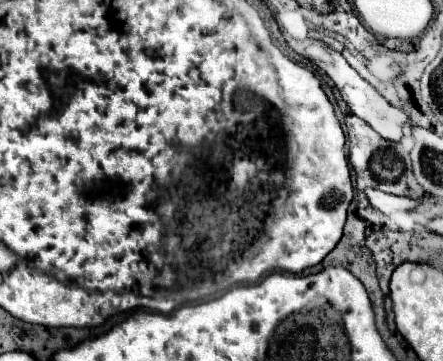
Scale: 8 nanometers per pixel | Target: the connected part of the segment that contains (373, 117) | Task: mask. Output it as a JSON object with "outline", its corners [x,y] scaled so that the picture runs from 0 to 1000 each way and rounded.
{"outline":[[[646,102],[646,119],[650,119],[650,130],[655,130],[659,141],[668,141],[668,147],[682,152],[686,163],[704,169],[718,191],[727,191],[727,197],[754,224],[758,247],[772,258],[772,274],[781,280],[781,291],[790,296],[790,307],[795,307],[804,324],[822,330],[853,374],[862,374],[862,380],[876,385],[876,391],[903,391],[903,385],[907,385],[907,346],[912,346],[912,335],[916,335],[912,307],[885,296],[835,230],[826,230],[826,224],[786,180],[786,169],[781,169],[763,141],[745,136],[740,125],[731,125],[727,114],[713,114],[713,108],[668,114],[668,108],[659,108],[659,102]]]}

